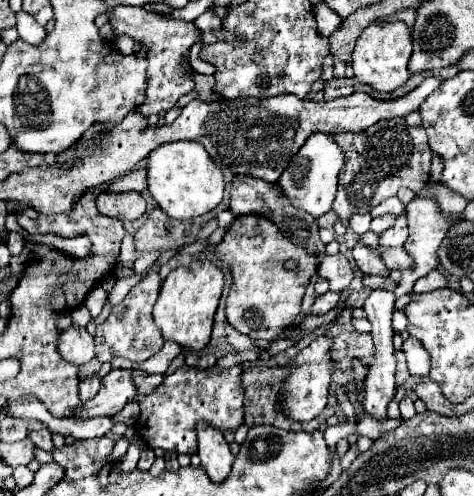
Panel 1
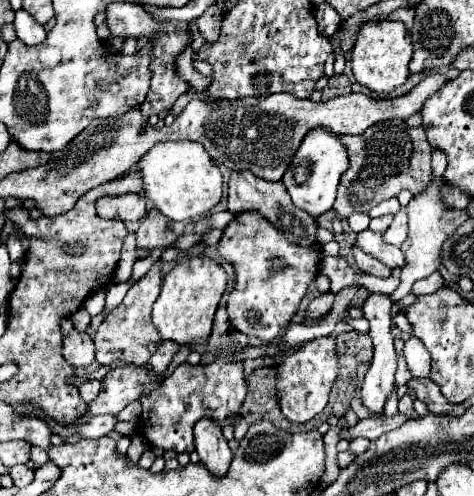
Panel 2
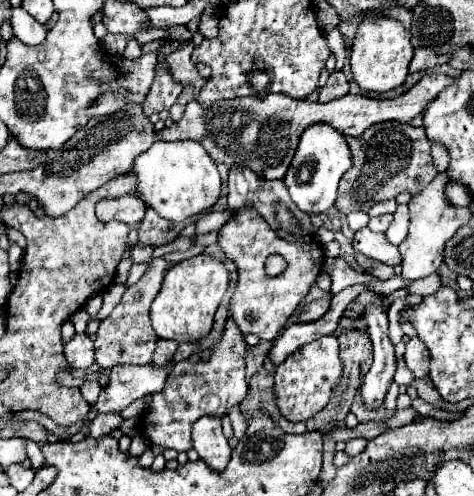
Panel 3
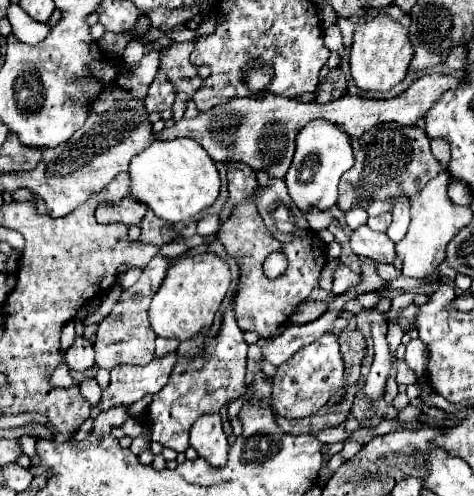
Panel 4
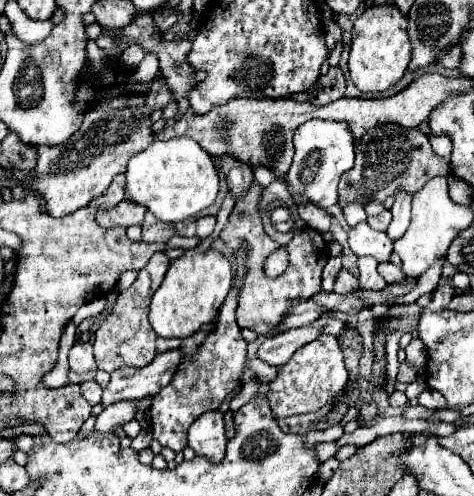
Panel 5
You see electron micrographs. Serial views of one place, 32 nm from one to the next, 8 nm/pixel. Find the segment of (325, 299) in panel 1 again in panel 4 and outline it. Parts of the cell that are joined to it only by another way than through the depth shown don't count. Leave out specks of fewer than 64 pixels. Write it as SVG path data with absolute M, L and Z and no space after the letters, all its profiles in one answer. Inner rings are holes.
M312 300L302 302L300 306L296 306L296 312L292 312L292 316L288 318L286 326L288 324L308 324L308 322L320 318L326 312L326 308L328 306L324 302L312 302Z

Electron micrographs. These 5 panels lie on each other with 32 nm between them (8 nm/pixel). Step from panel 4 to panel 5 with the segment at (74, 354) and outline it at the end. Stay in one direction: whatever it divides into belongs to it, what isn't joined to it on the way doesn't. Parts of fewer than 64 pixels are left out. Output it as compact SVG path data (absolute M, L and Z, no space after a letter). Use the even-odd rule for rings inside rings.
M76 342L68 354L68 362L70 362L70 370L84 374L96 368L96 358L92 354L92 344L88 342Z

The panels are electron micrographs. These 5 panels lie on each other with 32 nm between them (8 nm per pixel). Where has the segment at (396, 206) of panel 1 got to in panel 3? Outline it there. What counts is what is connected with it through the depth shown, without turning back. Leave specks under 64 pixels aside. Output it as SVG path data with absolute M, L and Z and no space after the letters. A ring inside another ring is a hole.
M390 200L390 202L378 202L370 208L370 216L380 216L380 214L386 214L386 212L394 212L396 210L396 200Z

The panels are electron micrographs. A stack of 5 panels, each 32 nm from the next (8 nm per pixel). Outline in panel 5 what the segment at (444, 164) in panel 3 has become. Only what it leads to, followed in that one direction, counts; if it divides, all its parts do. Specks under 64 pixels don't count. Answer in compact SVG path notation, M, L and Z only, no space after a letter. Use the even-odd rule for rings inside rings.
M431 136L429 137L429 142L438 156L442 156L446 162L450 162L453 144L449 136Z

